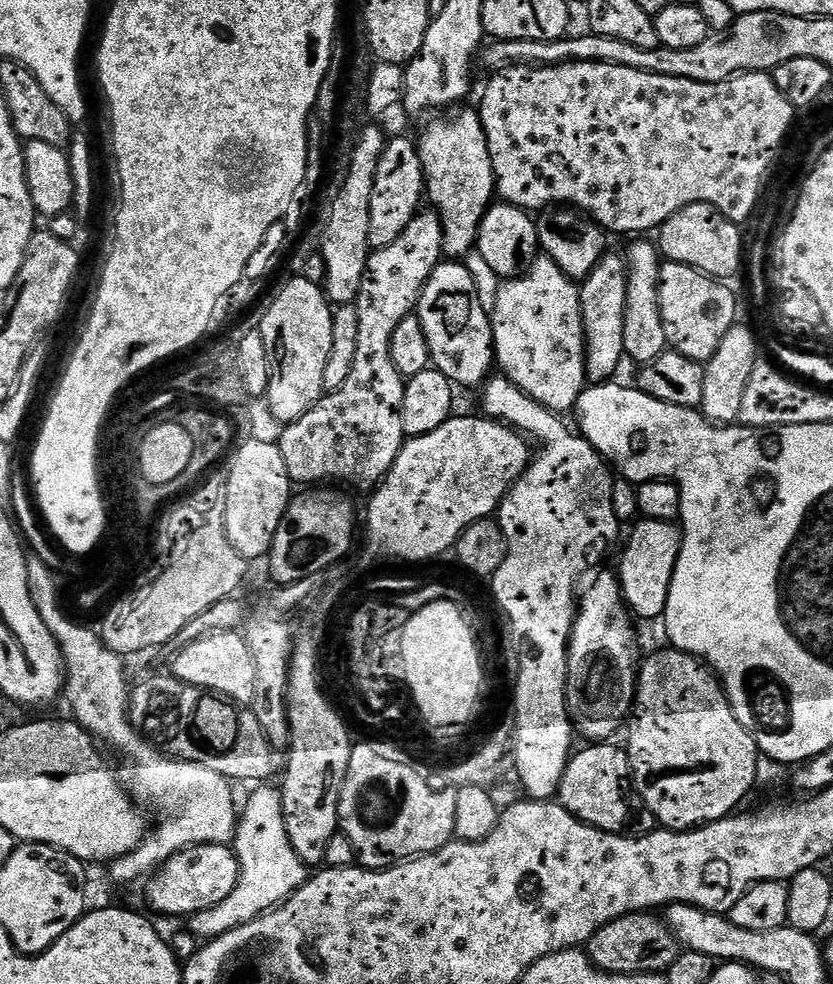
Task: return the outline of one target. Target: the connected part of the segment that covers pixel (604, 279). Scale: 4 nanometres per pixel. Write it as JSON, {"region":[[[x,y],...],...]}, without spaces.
{"region":[[[615,250],[609,251],[604,257],[598,262],[598,266],[593,270],[593,272],[588,275],[585,280],[579,285],[580,289],[580,309],[582,310],[582,322],[584,323],[584,339],[586,341],[586,359],[588,361],[588,371],[586,373],[587,379],[591,381],[592,384],[603,384],[605,382],[611,381],[612,376],[620,368],[620,363],[625,363],[626,357],[624,355],[624,339],[626,338],[626,290],[628,289],[628,261],[623,255],[620,256]]]}

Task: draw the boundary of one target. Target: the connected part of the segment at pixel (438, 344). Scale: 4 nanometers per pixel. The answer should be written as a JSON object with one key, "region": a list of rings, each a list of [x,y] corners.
{"region":[[[442,262],[430,274],[420,295],[418,315],[422,330],[426,330],[426,342],[430,342],[430,354],[436,371],[453,385],[472,388],[483,385],[494,368],[494,331],[490,315],[482,310],[478,291],[470,270],[464,262]]]}

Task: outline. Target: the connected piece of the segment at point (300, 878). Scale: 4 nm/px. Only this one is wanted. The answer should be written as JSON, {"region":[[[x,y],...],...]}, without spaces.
{"region":[[[272,786],[253,787],[238,816],[234,837],[234,851],[240,863],[238,886],[230,898],[187,921],[187,931],[201,941],[216,940],[222,934],[280,907],[309,879],[309,865],[298,858],[284,825],[284,797],[281,789],[268,787]]]}

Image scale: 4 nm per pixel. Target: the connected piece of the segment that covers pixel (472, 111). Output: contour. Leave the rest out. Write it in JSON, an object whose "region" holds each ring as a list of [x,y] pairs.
{"region":[[[475,107],[463,108],[456,110],[461,112],[441,115],[441,120],[426,125],[424,133],[418,136],[426,196],[436,203],[434,211],[442,222],[444,256],[448,258],[464,258],[475,249],[482,218],[497,195],[490,146],[479,111]]]}

